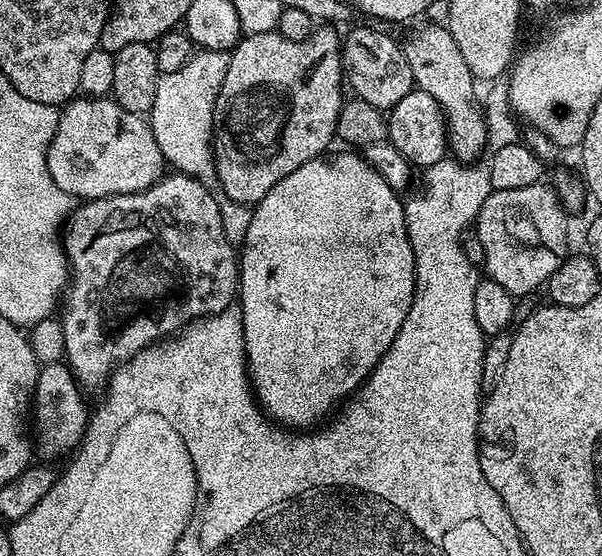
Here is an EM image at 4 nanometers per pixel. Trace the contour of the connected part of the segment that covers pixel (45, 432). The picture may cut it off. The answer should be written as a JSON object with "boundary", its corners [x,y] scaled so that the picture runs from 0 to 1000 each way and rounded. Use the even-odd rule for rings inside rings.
{"boundary":[[[95,653],[68,662],[66,673],[60,676],[60,698],[53,710],[56,750],[60,743],[56,800],[68,824],[111,824],[138,793],[150,755],[150,734],[146,736],[138,712],[141,714],[141,709],[111,655]]]}

